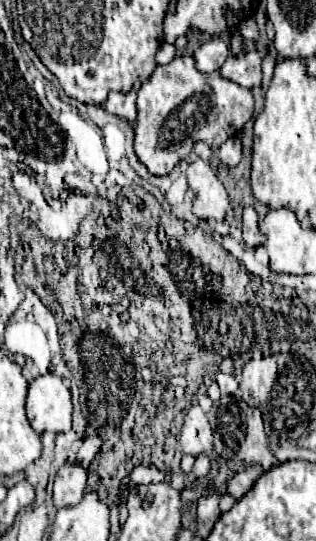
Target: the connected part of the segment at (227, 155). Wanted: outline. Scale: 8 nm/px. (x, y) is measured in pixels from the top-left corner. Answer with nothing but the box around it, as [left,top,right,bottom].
[218,138,242,166]

